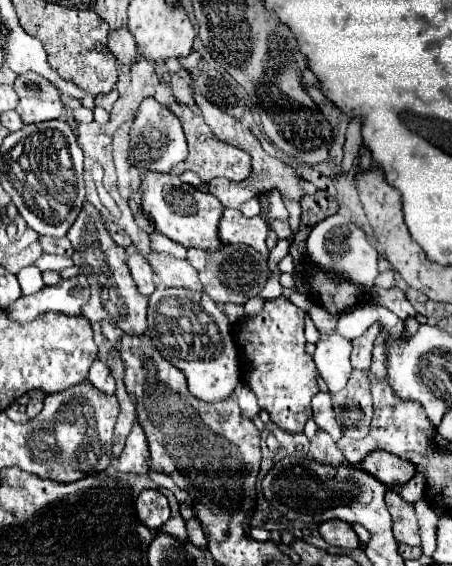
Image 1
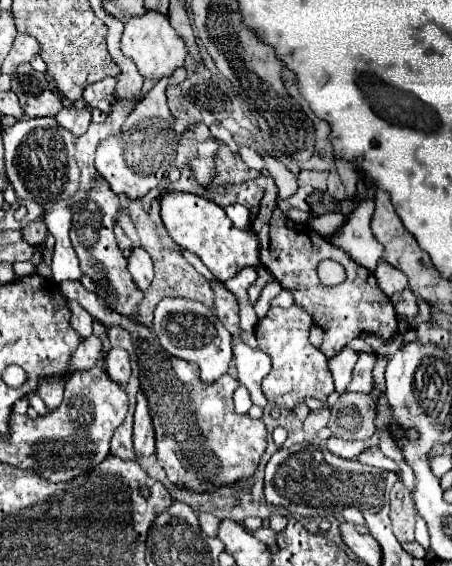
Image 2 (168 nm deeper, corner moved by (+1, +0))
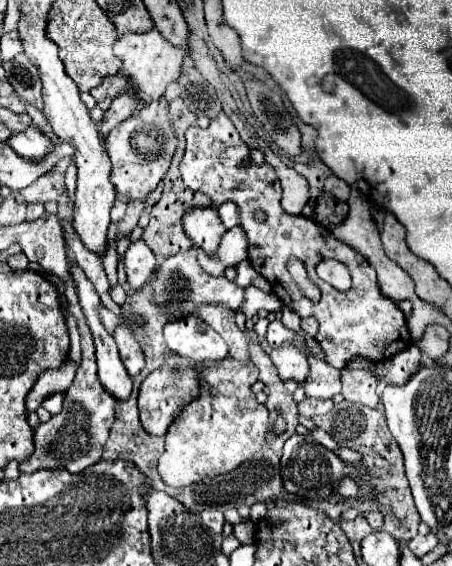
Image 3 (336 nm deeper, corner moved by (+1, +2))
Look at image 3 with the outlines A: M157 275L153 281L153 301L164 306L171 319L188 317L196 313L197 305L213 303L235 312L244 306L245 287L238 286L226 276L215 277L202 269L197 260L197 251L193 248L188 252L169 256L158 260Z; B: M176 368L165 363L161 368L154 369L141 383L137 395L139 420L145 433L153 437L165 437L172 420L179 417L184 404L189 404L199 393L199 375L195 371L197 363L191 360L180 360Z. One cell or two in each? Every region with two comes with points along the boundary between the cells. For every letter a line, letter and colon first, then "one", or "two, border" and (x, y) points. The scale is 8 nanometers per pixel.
A: one
B: one

